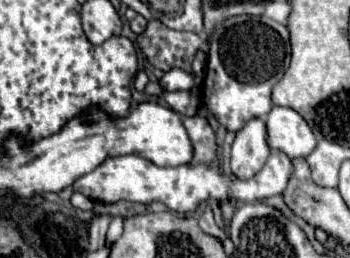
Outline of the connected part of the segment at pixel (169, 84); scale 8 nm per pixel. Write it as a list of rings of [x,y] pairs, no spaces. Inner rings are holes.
[[[174,68],[174,70],[170,70],[170,72],[166,72],[162,76],[160,86],[164,90],[170,90],[170,92],[172,90],[190,90],[194,86],[194,78],[192,78],[190,72],[184,72],[184,70]]]

